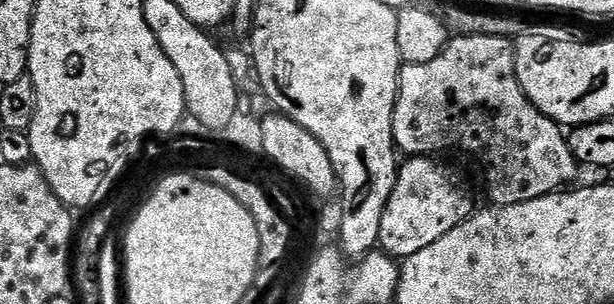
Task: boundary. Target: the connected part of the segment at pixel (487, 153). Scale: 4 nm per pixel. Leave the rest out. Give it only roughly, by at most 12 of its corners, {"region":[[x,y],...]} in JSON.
{"region":[[458,34],[402,66],[393,142],[474,155],[499,207],[579,170],[514,44]]}

